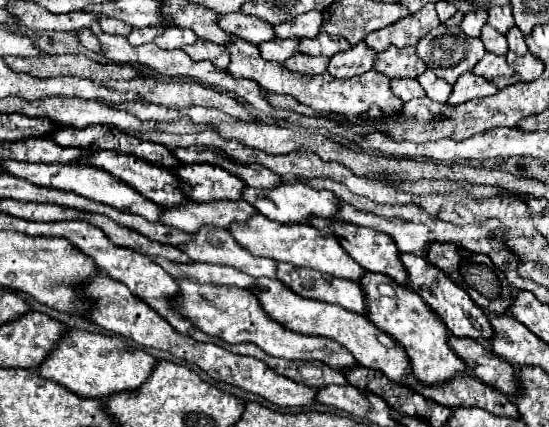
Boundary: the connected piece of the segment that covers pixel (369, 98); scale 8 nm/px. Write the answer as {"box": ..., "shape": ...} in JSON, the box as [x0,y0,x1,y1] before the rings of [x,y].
{"box":[226,38,402,124],"shape":[[[242,38],[230,40],[230,44],[226,44],[226,48],[230,52],[230,64],[226,68],[230,74],[234,74],[238,78],[250,78],[250,80],[258,82],[268,92],[290,94],[298,102],[302,102],[302,104],[306,104],[314,110],[342,114],[354,124],[364,124],[362,116],[368,112],[368,108],[372,104],[380,106],[380,110],[384,114],[392,114],[392,112],[398,112],[402,108],[402,100],[398,100],[390,90],[390,78],[382,76],[376,70],[370,70],[366,74],[352,76],[352,78],[332,78],[328,72],[324,72],[322,76],[306,76],[306,74],[290,72],[282,64],[262,60],[262,56],[258,52],[258,46],[246,44],[246,40],[242,40]]]}

